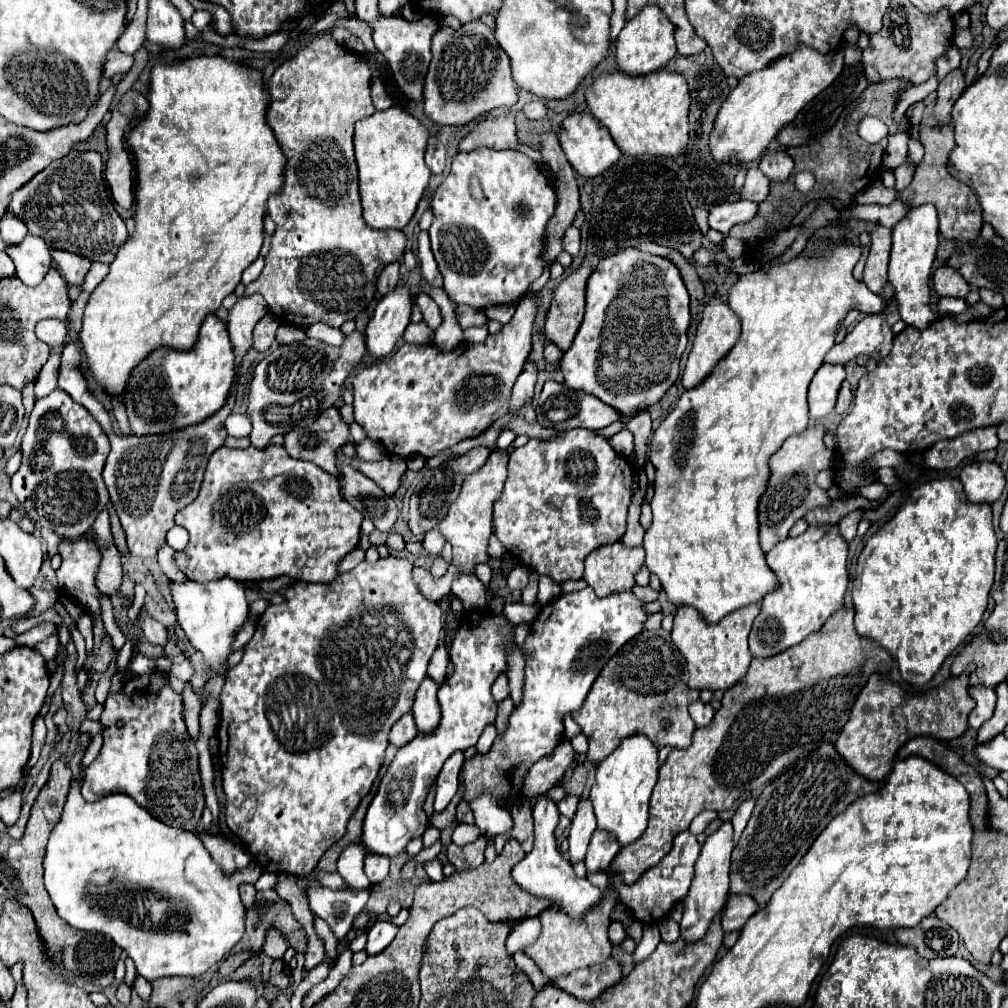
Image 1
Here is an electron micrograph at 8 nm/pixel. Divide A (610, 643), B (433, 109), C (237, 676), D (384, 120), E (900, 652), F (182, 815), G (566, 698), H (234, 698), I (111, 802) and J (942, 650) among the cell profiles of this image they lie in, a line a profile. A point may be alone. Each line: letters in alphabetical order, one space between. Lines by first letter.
A G
B
C H
D
E J
F
I

